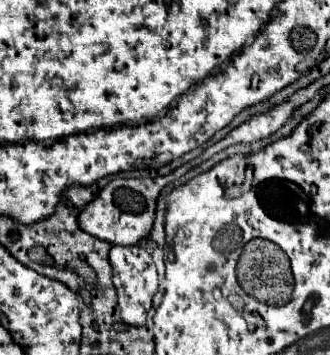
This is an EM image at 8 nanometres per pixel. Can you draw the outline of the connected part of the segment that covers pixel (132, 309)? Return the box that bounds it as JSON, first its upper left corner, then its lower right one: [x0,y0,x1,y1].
[109,246,157,326]

